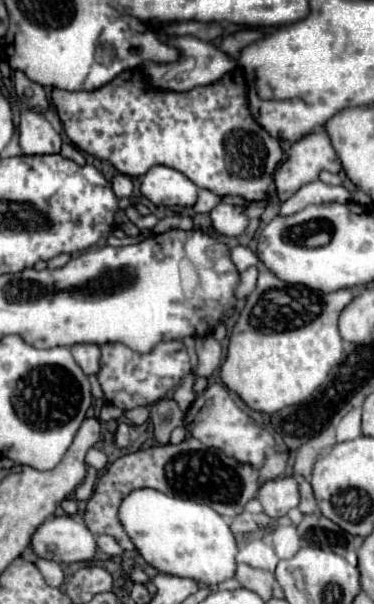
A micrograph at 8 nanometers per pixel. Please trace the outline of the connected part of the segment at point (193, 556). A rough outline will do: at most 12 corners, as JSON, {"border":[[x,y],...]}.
{"border":[[135,490],[119,508],[151,566],[217,586],[237,544],[207,502]]}

